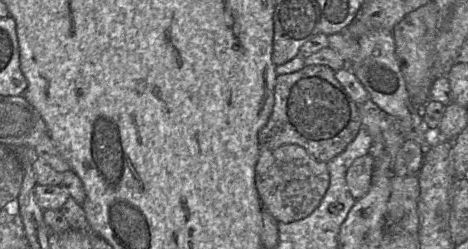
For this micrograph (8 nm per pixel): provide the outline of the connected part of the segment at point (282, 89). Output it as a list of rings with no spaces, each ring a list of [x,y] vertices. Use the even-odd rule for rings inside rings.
[[[306,65],[296,72],[277,76],[273,111],[268,122],[259,131],[258,139],[260,145],[267,149],[276,149],[284,144],[300,145],[313,158],[327,163],[345,150],[355,139],[361,127],[359,105],[352,100],[336,79],[335,71],[327,65]]]

